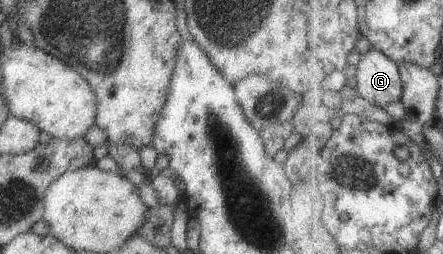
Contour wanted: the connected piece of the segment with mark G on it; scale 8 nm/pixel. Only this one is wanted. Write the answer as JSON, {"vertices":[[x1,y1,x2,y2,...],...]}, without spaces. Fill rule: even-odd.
{"vertices":[[372,47,362,55,356,75,362,101,383,108,403,100,405,80,401,65,380,49]]}

